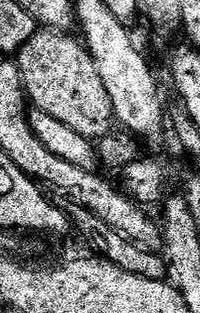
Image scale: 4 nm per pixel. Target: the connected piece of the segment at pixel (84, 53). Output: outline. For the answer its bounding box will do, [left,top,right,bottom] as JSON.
[17,31,116,142]

